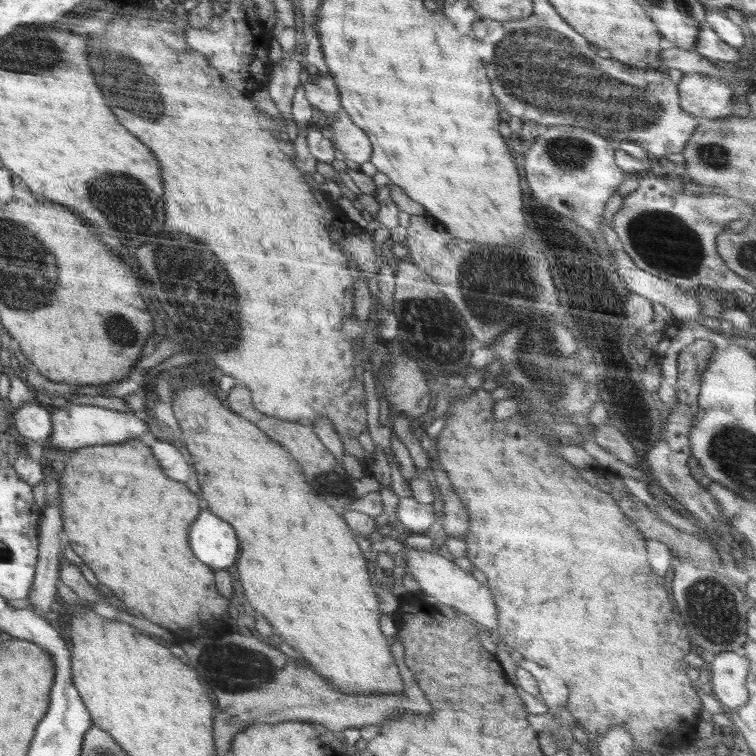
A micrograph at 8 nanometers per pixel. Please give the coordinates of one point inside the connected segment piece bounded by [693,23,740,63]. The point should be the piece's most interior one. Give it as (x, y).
(708, 44)

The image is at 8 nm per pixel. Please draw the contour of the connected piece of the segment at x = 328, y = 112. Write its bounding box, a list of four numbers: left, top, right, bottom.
[304,75,342,118]

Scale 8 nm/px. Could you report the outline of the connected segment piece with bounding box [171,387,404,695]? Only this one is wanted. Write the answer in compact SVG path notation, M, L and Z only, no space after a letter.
M206 387L182 389L171 397L182 440L194 458L204 500L208 500L210 512L230 522L236 530L240 544L238 574L252 608L262 612L292 648L302 652L312 670L327 678L345 695L401 693L404 685L390 654L392 640L380 632L383 614L378 607L376 587L371 582L364 553L354 539L356 532L318 498L304 480L302 466L290 456L286 447L272 442L246 418L230 412L228 405Z

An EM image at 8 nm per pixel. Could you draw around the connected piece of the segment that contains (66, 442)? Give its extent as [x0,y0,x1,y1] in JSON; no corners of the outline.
[45,404,148,451]

